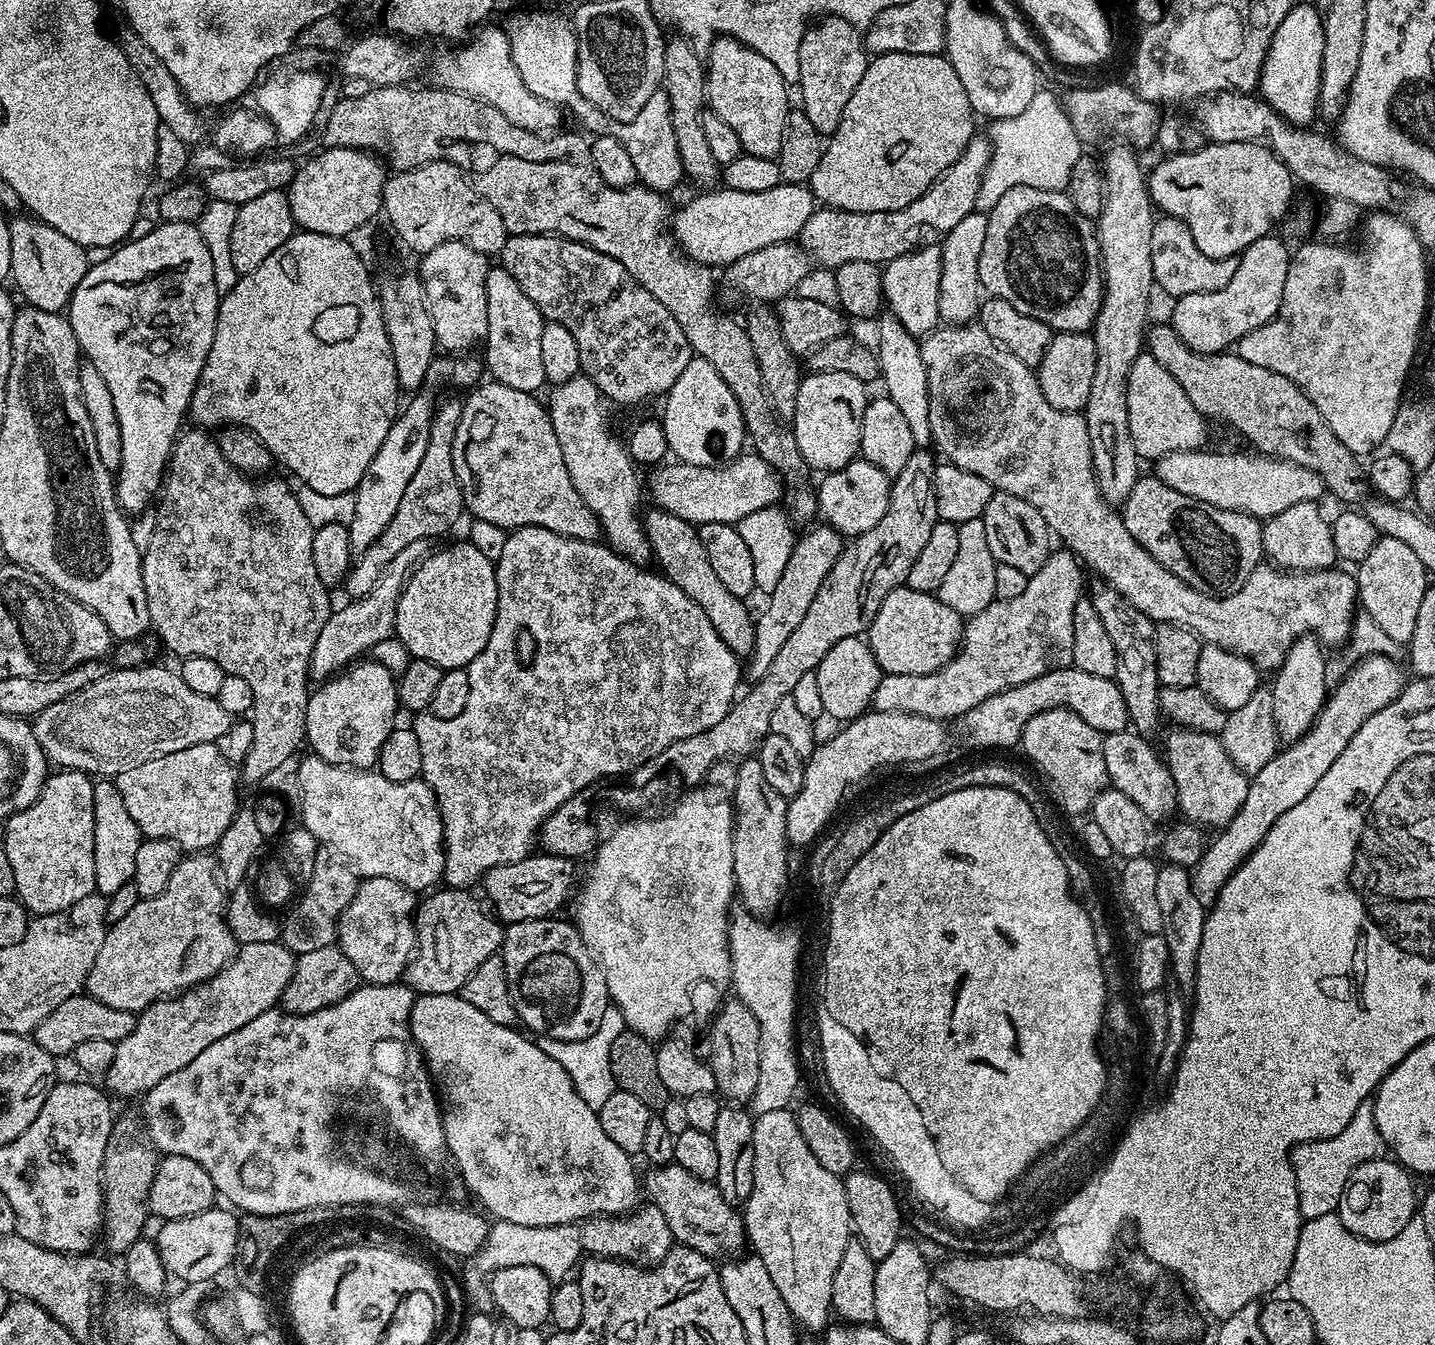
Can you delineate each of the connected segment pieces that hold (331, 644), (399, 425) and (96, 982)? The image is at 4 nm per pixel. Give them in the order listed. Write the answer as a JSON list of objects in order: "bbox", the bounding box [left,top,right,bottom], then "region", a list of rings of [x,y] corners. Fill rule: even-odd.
[{"bbox":[308,541,430,682],"region":[[[429,541],[410,542],[410,546],[405,546],[395,556],[394,562],[390,562],[390,566],[382,570],[382,578],[378,578],[378,583],[375,584],[374,590],[370,590],[370,594],[349,599],[347,601],[349,604],[345,608],[337,607],[332,615],[326,618],[326,626],[322,626],[322,631],[318,633],[318,642],[314,642],[314,654],[308,667],[308,675],[313,681],[323,682],[329,679],[345,666],[371,653],[372,648],[378,646],[378,642],[393,639],[400,592],[408,577],[412,575],[412,571],[428,555],[430,555]]]},{"bbox":[347,358,482,554],"region":[[[437,358],[430,362],[430,370],[426,370],[424,379],[427,387],[419,394],[413,395],[409,399],[413,400],[409,404],[407,401],[399,409],[396,421],[390,426],[390,434],[386,434],[386,442],[378,446],[378,454],[374,454],[370,466],[366,466],[366,474],[362,474],[362,482],[358,482],[354,498],[354,518],[350,518],[347,525],[353,553],[359,554],[366,551],[376,541],[378,534],[382,534],[382,530],[390,526],[390,518],[394,518],[394,513],[402,503],[402,494],[406,494],[406,486],[410,486],[410,478],[418,474],[418,465],[421,464],[426,454],[426,446],[430,442],[432,418],[438,407],[436,392],[432,388],[440,388],[444,380],[449,380],[454,387],[468,390],[481,379],[482,364],[479,359],[476,359],[477,361],[468,360],[472,358],[444,359],[448,360]]]},{"bbox":[86,854,238,1014],"region":[[[188,854],[181,859],[180,865],[174,870],[174,874],[170,874],[170,886],[166,886],[166,890],[162,890],[162,894],[158,894],[154,898],[141,898],[138,906],[134,906],[134,910],[130,910],[130,914],[126,914],[126,918],[122,918],[122,922],[109,927],[106,938],[102,942],[102,950],[98,950],[98,958],[94,958],[94,966],[90,966],[86,992],[87,995],[98,998],[98,1002],[106,1002],[106,1006],[114,1006],[114,1010],[126,1010],[139,1014],[154,1002],[179,996],[199,987],[200,984],[208,983],[208,980],[218,975],[237,954],[238,945],[228,925],[226,888],[222,883],[221,873],[218,871],[217,857],[212,854]]]}]

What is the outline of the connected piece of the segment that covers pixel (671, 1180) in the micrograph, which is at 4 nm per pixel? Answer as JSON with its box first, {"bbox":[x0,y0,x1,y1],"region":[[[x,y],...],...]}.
{"bbox":[642,1162,745,1258],"region":[[[675,1162],[657,1164],[647,1170],[649,1172],[642,1176],[643,1191],[645,1188],[647,1199],[662,1210],[662,1218],[666,1218],[666,1226],[670,1226],[670,1234],[677,1245],[692,1248],[709,1258],[732,1258],[741,1251],[740,1247],[745,1247],[743,1215],[722,1198],[713,1181],[698,1178]]]}

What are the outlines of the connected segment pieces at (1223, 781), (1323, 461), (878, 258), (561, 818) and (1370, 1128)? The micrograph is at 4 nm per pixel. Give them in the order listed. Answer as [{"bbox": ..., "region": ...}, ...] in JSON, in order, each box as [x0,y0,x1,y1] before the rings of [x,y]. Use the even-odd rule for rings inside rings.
[{"bbox":[1166,727,1249,830],"region":[[[1177,727],[1168,736],[1166,763],[1176,787],[1176,807],[1187,823],[1199,824],[1205,830],[1221,830],[1241,810],[1246,799],[1249,777],[1226,754],[1219,735],[1191,732]]]},{"bbox":[1146,323,1366,506],"region":[[[1171,323],[1154,324],[1146,332],[1147,351],[1158,362],[1162,362],[1162,366],[1166,366],[1166,370],[1170,370],[1170,374],[1174,374],[1178,386],[1182,386],[1182,390],[1186,390],[1190,402],[1194,402],[1196,409],[1205,417],[1221,416],[1226,423],[1233,424],[1253,444],[1249,445],[1257,453],[1276,456],[1279,460],[1289,460],[1300,466],[1306,466],[1308,470],[1314,470],[1323,478],[1327,491],[1333,492],[1338,499],[1345,500],[1348,503],[1345,505],[1352,506],[1355,505],[1352,504],[1355,500],[1363,501],[1365,499],[1366,484],[1361,479],[1362,468],[1356,465],[1359,464],[1357,457],[1353,456],[1350,450],[1346,450],[1346,446],[1342,446],[1342,442],[1338,442],[1338,438],[1334,438],[1334,430],[1330,430],[1330,426],[1326,426],[1326,422],[1322,418],[1322,414],[1318,414],[1314,402],[1310,402],[1310,398],[1306,398],[1303,390],[1294,382],[1290,382],[1290,378],[1286,378],[1282,374],[1274,374],[1274,370],[1270,370],[1266,366],[1254,366],[1254,362],[1246,362],[1246,358],[1237,356],[1228,350],[1196,352],[1190,346],[1186,346],[1186,342],[1182,342],[1182,338],[1178,338]]]},{"bbox":[798,134,991,270],"region":[[[980,134],[973,135],[962,155],[910,206],[889,212],[847,212],[820,206],[802,226],[798,243],[817,265],[833,270],[846,262],[874,262],[883,266],[916,248],[935,245],[976,208],[978,186],[991,157],[991,143]]]},{"bbox":[539,450,938,857],"region":[[[917,450],[904,469],[895,473],[891,481],[892,502],[882,522],[845,543],[838,562],[834,562],[830,574],[826,574],[826,582],[822,582],[818,594],[814,594],[814,602],[810,602],[806,618],[802,618],[782,650],[778,650],[774,662],[770,662],[770,670],[755,681],[756,685],[745,696],[743,693],[733,703],[718,726],[710,726],[710,730],[666,746],[662,754],[650,758],[641,768],[635,768],[626,782],[608,782],[603,786],[591,784],[589,788],[578,790],[578,794],[566,798],[566,802],[562,802],[554,814],[547,816],[540,827],[539,847],[549,856],[587,857],[595,852],[598,843],[598,835],[592,829],[592,815],[599,808],[632,812],[628,814],[644,814],[647,808],[663,809],[669,802],[675,801],[686,786],[703,785],[708,772],[718,761],[751,757],[772,730],[770,718],[778,702],[792,694],[794,686],[798,686],[805,674],[815,672],[822,658],[826,658],[830,646],[838,646],[842,638],[863,637],[872,627],[886,594],[907,581],[914,562],[918,562],[918,554],[922,554],[922,546],[926,546],[926,541],[930,539],[930,530],[934,530],[938,523],[936,495],[932,489],[933,467],[934,459],[928,450]]]},{"bbox":[1289,1101,1385,1220],"region":[[[1371,1101],[1359,1104],[1353,1118],[1338,1135],[1328,1139],[1307,1140],[1296,1144],[1289,1153],[1298,1186],[1301,1219],[1313,1220],[1336,1212],[1344,1196],[1349,1176],[1362,1162],[1377,1159],[1385,1151],[1384,1139],[1378,1134]]]}]

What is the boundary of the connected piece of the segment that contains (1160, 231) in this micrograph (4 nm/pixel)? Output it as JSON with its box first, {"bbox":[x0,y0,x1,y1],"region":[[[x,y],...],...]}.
{"bbox":[1150,214,1240,298],"region":[[[1164,214],[1153,223],[1150,234],[1150,258],[1152,259],[1152,278],[1164,292],[1169,292],[1172,298],[1199,292],[1222,290],[1230,278],[1234,278],[1234,270],[1240,265],[1239,256],[1230,258],[1212,258],[1198,248],[1194,234],[1179,216]]]}

